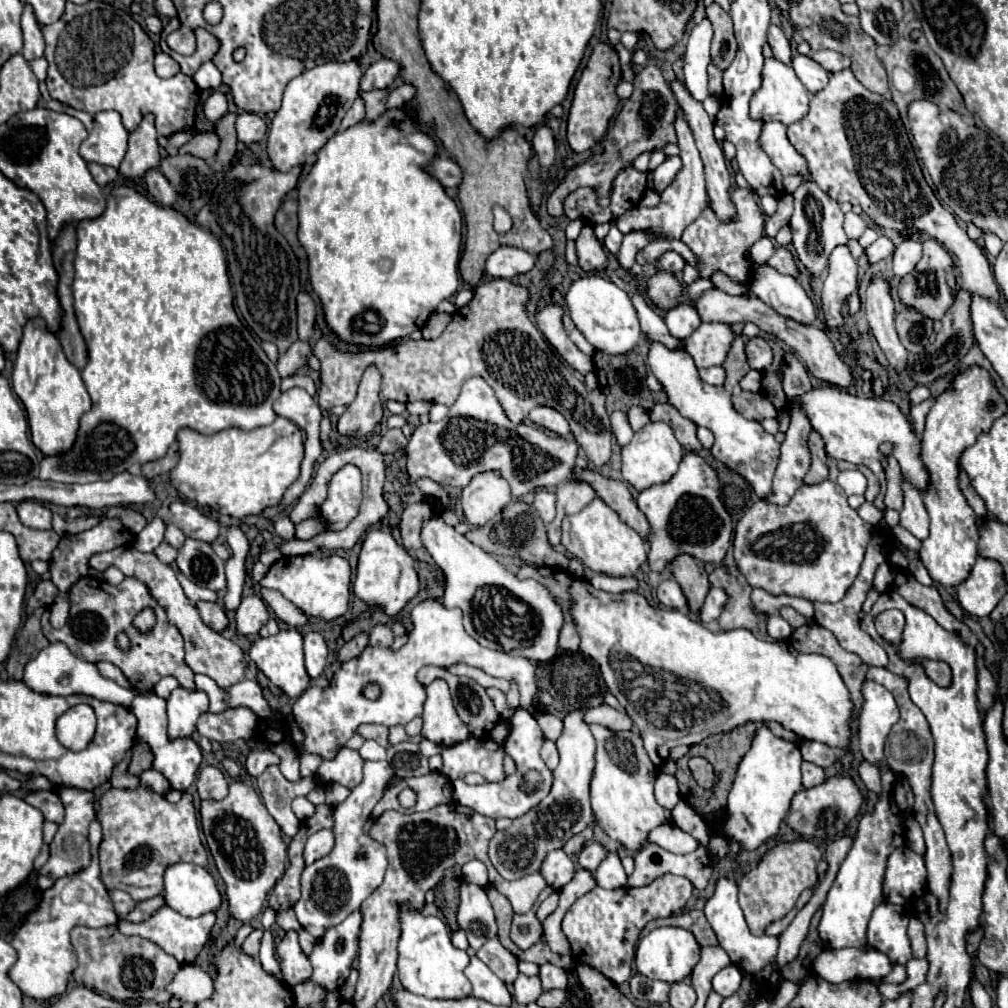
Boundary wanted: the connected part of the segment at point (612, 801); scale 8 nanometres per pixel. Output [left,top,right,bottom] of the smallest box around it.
[590,725,672,851]

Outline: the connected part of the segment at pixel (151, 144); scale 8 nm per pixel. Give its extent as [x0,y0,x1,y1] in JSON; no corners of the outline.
[120,113,160,177]

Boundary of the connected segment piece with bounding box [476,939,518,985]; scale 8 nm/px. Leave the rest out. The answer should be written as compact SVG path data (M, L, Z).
M490 939L488 943L484 943L476 957L482 959L506 985L512 985L516 981L518 959L498 939Z

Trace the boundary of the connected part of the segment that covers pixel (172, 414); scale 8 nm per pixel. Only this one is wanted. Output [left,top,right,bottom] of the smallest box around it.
[40,187,280,483]

